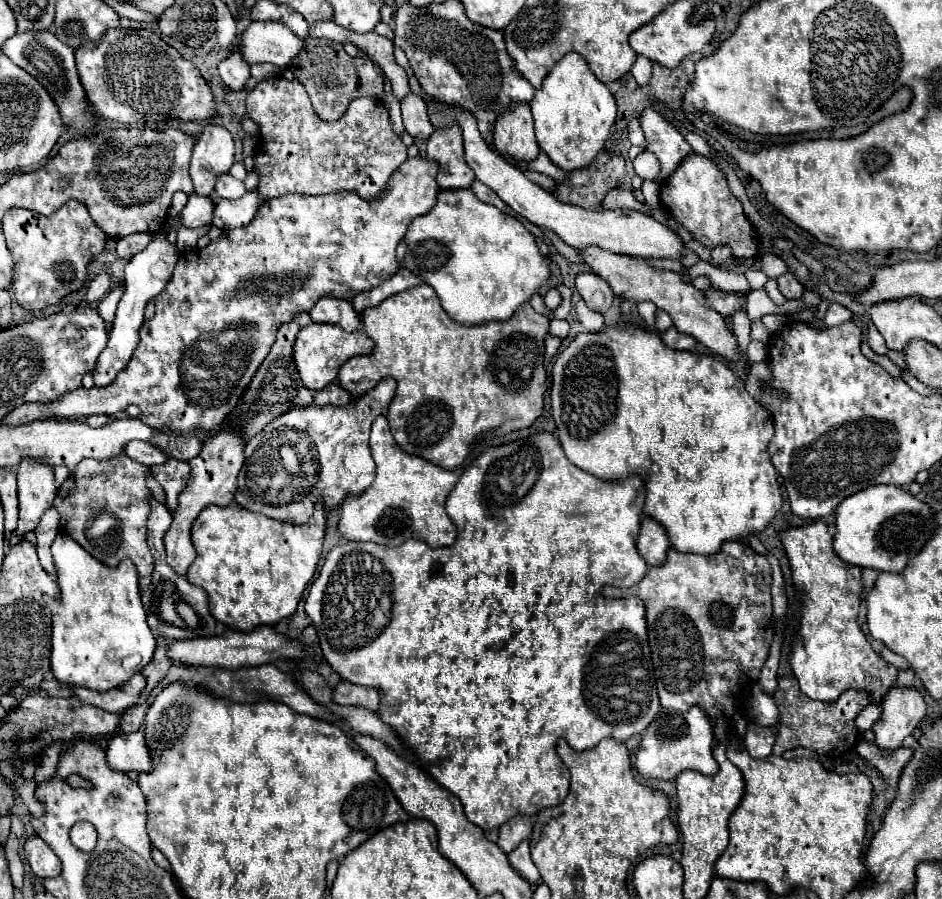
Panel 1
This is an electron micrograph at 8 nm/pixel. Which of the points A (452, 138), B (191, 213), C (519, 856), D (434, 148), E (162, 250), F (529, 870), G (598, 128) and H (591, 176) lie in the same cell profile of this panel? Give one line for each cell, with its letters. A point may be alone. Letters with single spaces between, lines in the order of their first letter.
A D
B
C F
E
G
H

